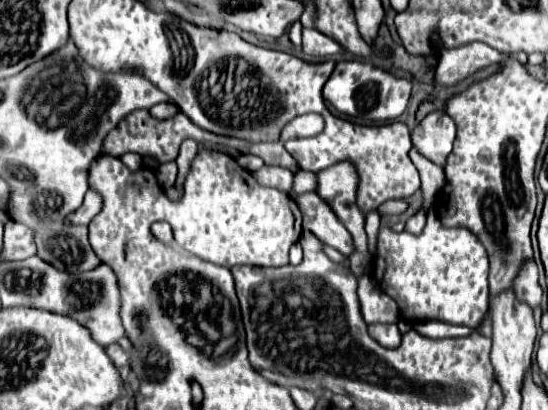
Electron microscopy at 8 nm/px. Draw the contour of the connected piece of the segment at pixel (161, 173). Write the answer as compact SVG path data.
M176 162L160 164L160 168L156 170L156 178L158 178L162 188L170 188L174 184L174 180L176 180Z

